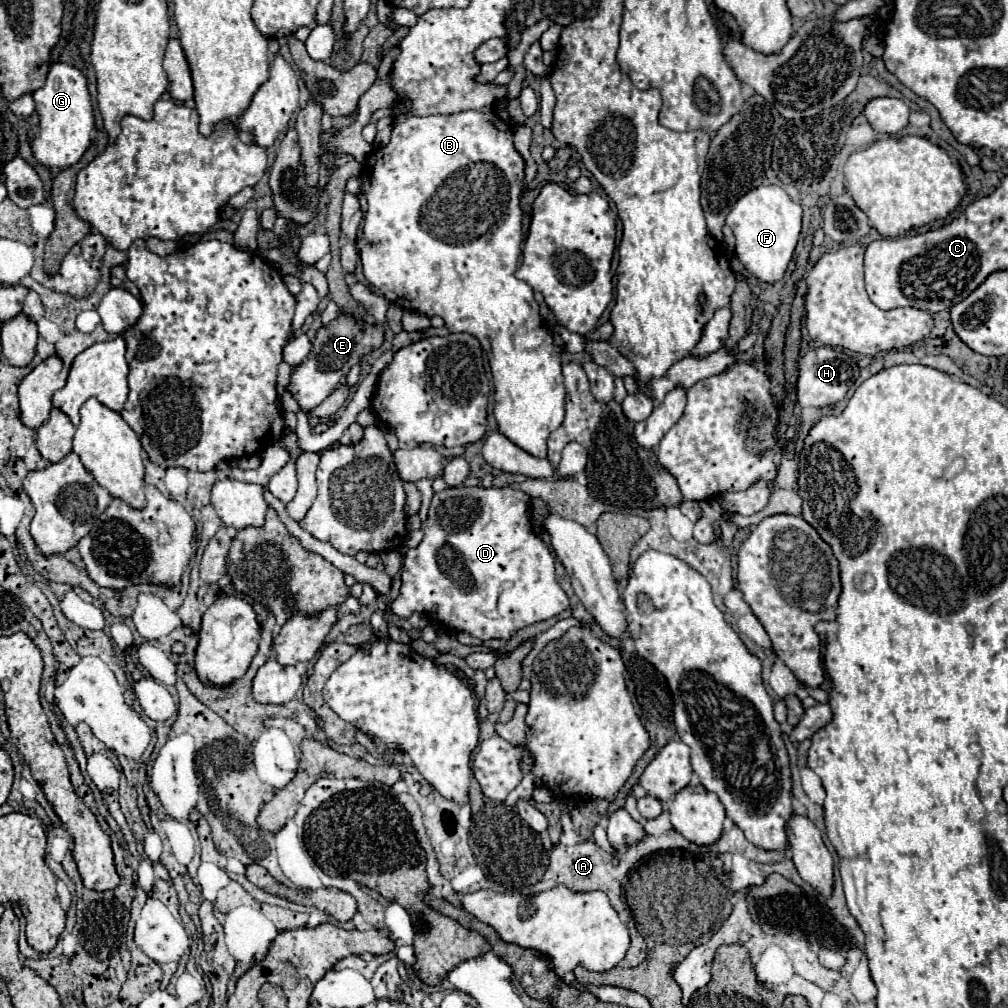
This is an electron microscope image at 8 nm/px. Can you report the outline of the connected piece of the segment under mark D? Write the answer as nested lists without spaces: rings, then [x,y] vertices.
[[[460,486],[460,488],[448,488],[444,492],[434,494],[432,504],[430,504],[430,512],[428,512],[428,520],[422,524],[424,538],[416,548],[406,552],[404,566],[402,566],[402,588],[400,588],[400,596],[390,606],[392,612],[396,616],[400,616],[400,618],[408,618],[412,612],[422,612],[424,616],[428,616],[434,622],[444,624],[446,628],[468,632],[468,634],[472,634],[472,636],[476,636],[480,640],[490,640],[490,638],[510,640],[518,630],[522,630],[522,628],[526,628],[530,624],[536,624],[540,620],[548,620],[548,618],[564,612],[568,608],[568,598],[566,598],[564,590],[558,586],[558,582],[556,582],[554,558],[552,558],[548,546],[530,530],[528,510],[530,510],[530,496],[524,494],[522,490],[514,490],[514,488],[480,488],[480,486],[466,488],[466,486]]]

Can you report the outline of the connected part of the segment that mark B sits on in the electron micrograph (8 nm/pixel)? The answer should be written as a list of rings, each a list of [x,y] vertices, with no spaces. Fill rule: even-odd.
[[[464,110],[464,112],[456,112],[456,114],[446,114],[446,116],[408,116],[406,120],[396,122],[394,130],[392,130],[390,144],[386,144],[384,148],[376,148],[368,156],[368,160],[366,160],[368,164],[364,164],[362,192],[368,200],[368,210],[364,216],[362,240],[358,240],[358,248],[360,248],[360,260],[362,260],[366,280],[372,286],[376,286],[390,302],[398,304],[404,310],[414,310],[414,312],[426,314],[428,318],[442,316],[446,322],[446,328],[450,328],[450,332],[468,332],[480,340],[484,352],[488,354],[488,364],[490,364],[490,372],[492,372],[492,380],[494,380],[494,390],[496,390],[494,392],[494,418],[498,422],[498,430],[506,438],[510,438],[516,446],[524,448],[528,454],[546,458],[546,440],[564,420],[564,378],[560,372],[562,348],[558,348],[558,346],[554,348],[552,336],[542,326],[542,318],[538,314],[538,304],[532,296],[532,288],[526,282],[516,280],[516,276],[514,276],[514,272],[518,268],[518,258],[522,252],[522,242],[524,242],[522,210],[520,210],[520,196],[524,190],[524,182],[522,182],[524,180],[524,158],[516,152],[512,140],[514,140],[512,126],[508,122],[504,122],[494,112]],[[514,182],[518,184],[518,198],[514,198],[516,194],[512,194],[512,188],[510,188]]]

